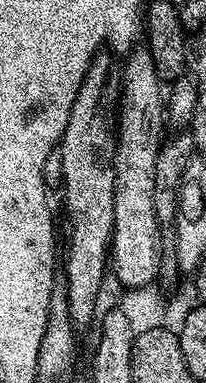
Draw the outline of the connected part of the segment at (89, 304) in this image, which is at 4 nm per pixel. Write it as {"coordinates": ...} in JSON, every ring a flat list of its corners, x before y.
{"coordinates":[[99,53,94,56,94,60,90,63,88,73,84,77,84,81,80,85,80,89,76,93,76,101,70,110,68,117,68,125,62,134,62,142,60,144,60,155,62,151,62,187,66,190,66,215,70,218,70,236,66,239,66,280,64,286,66,288,66,296,68,297,68,309,70,316,74,322,75,328,82,329,93,321,94,315,96,319,96,304,98,295,100,294,100,285,103,279,108,275,108,260,110,259,110,249,114,237,114,153,118,145,118,109,120,106,120,88,122,86,122,76,114,71,115,56,110,53]]}

